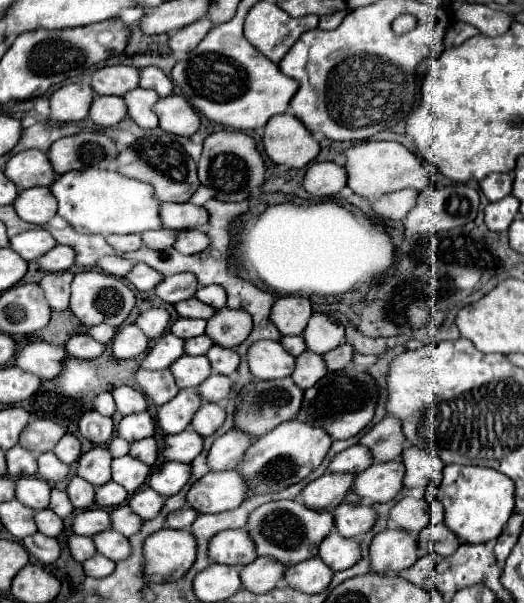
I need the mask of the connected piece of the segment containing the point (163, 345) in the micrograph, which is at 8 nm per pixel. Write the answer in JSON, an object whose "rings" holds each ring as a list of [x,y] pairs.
{"rings":[[[172,333],[162,335],[142,361],[144,369],[168,369],[178,357],[184,355],[184,341]]]}

